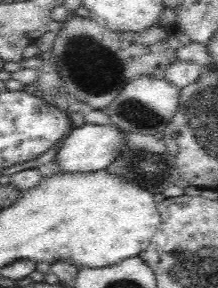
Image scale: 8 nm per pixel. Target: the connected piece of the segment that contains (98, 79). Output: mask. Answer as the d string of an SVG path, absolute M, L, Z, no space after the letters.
M88 17L68 18L57 31L51 52L64 92L71 102L85 103L85 108L99 110L119 94L129 80L139 76L164 79L166 69L177 61L177 51L169 44L165 26L153 26L145 32L111 31Z

